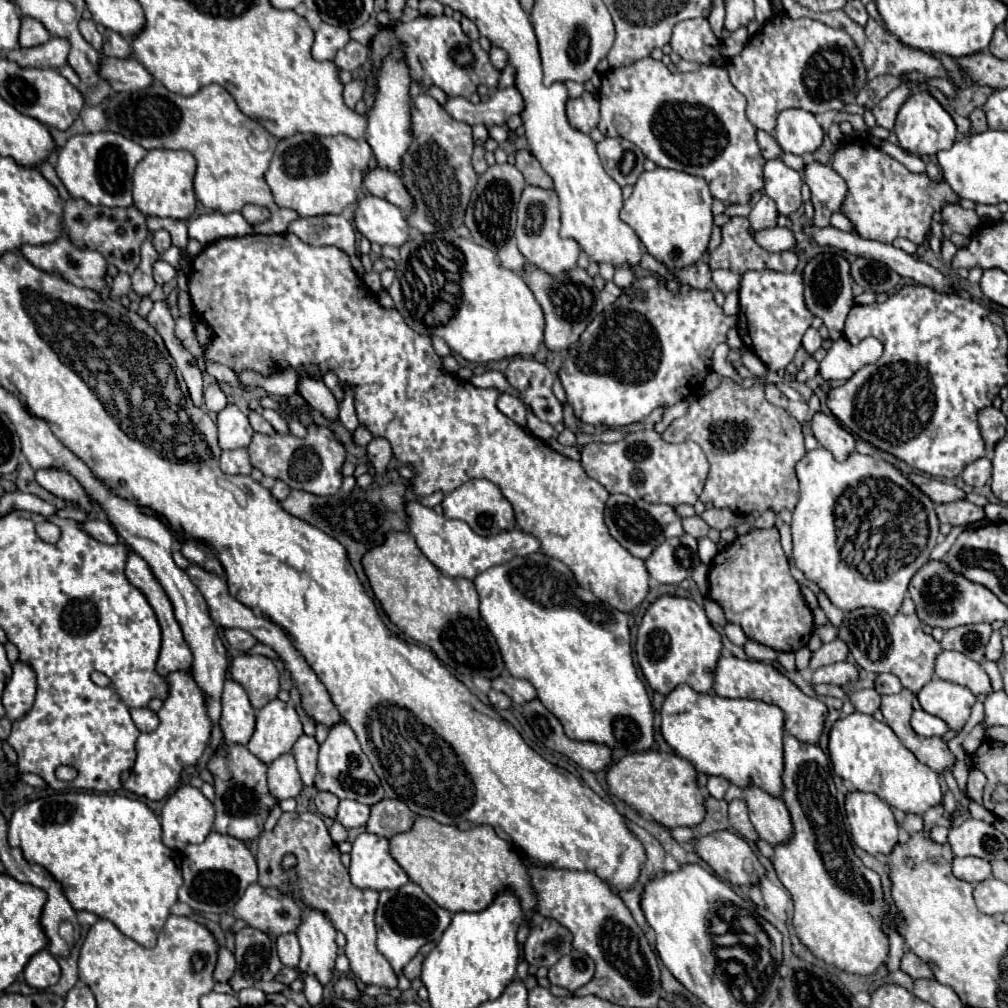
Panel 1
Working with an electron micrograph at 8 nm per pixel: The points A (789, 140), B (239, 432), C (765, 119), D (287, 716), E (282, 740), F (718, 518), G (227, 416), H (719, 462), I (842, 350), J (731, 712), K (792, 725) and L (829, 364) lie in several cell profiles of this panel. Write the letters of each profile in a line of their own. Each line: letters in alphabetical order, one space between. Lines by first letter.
A
B G
C
D E
F
H
I L
J
K

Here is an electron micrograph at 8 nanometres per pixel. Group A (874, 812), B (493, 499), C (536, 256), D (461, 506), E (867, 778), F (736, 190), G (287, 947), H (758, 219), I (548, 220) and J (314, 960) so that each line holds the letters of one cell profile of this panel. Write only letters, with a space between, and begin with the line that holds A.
A
B D
C I
E
F
G
H
J

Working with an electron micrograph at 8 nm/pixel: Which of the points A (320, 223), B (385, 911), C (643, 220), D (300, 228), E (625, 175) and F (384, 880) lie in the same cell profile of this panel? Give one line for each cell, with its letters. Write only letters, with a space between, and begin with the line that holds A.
A D
B
C
E
F

